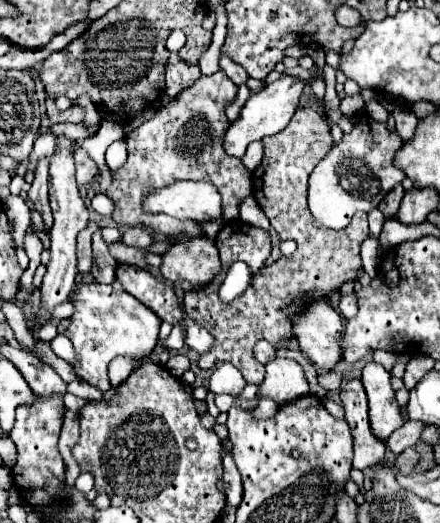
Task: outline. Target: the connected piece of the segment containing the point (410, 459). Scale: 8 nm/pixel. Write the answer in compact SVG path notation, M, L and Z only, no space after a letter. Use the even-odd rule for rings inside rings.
M414 447L406 449L406 451L404 451L400 457L396 457L396 461L394 461L394 465L396 465L404 475L408 475L408 473L414 469L416 463L418 463L418 453L416 453Z

